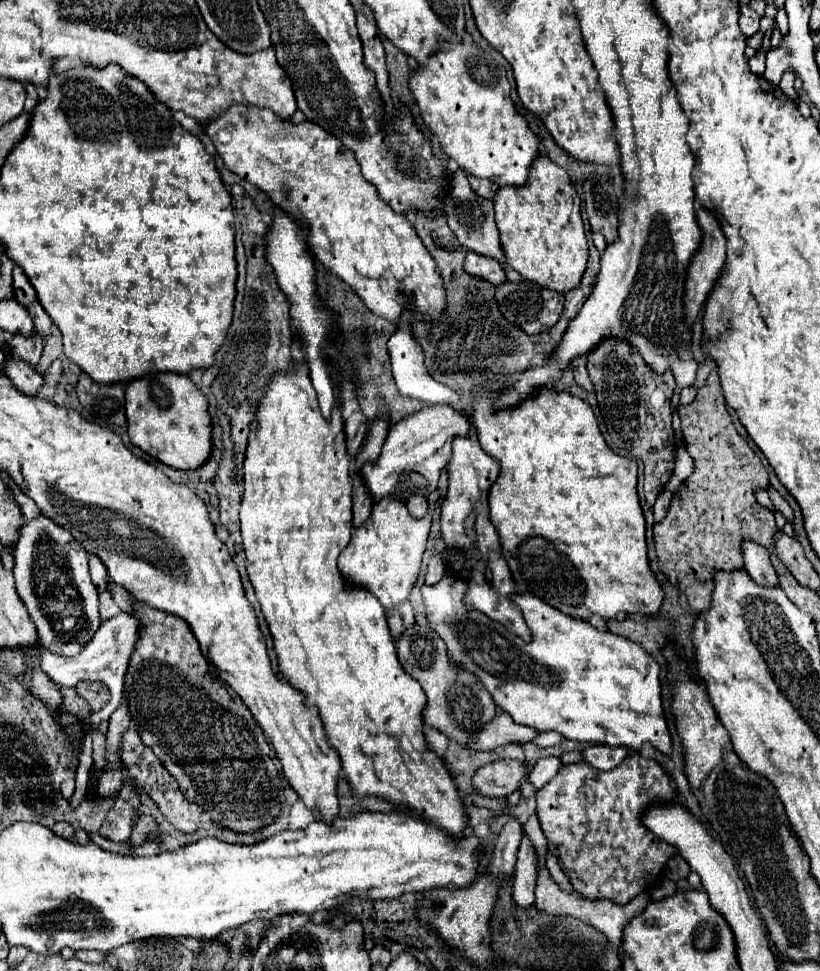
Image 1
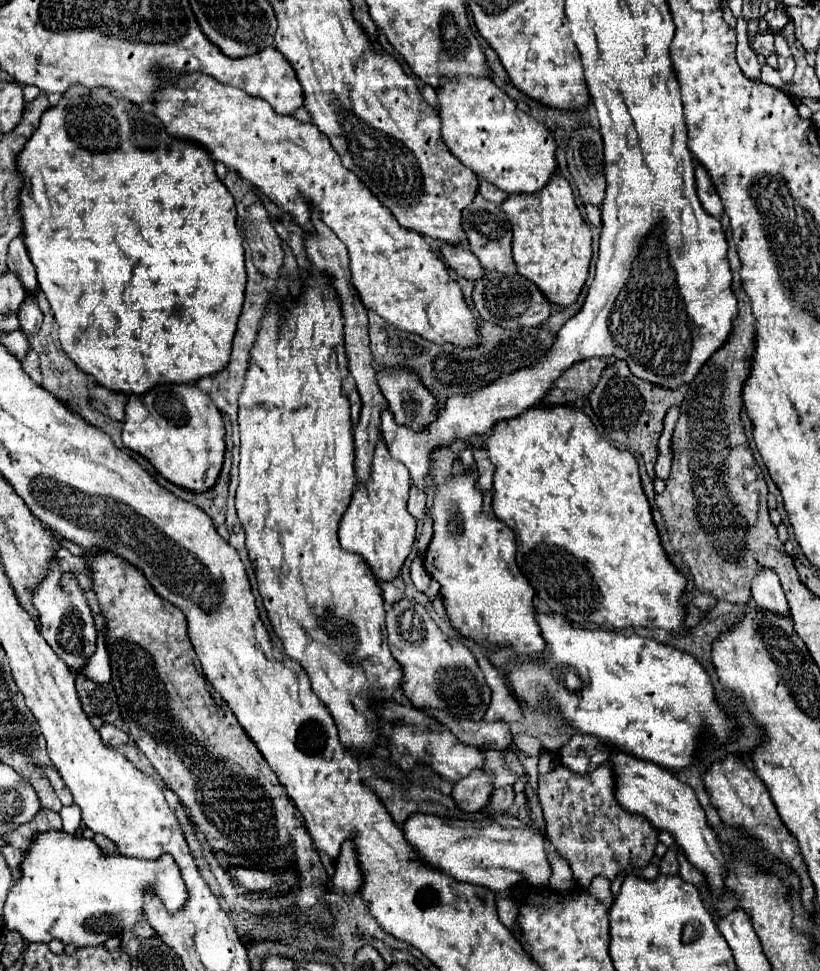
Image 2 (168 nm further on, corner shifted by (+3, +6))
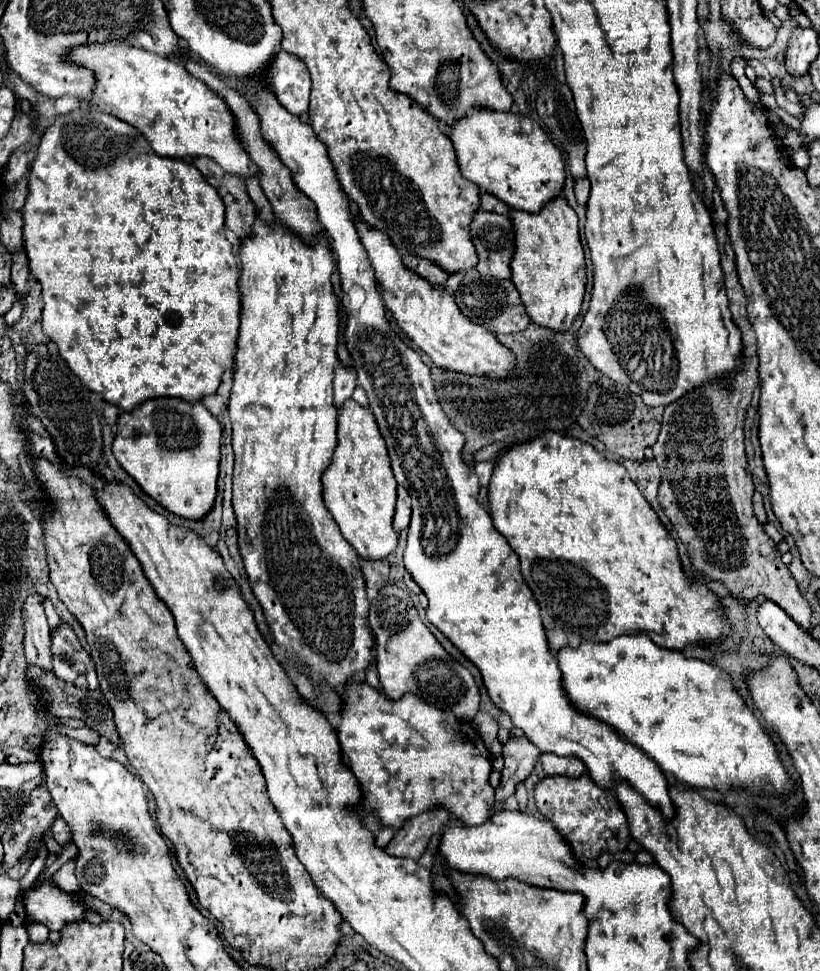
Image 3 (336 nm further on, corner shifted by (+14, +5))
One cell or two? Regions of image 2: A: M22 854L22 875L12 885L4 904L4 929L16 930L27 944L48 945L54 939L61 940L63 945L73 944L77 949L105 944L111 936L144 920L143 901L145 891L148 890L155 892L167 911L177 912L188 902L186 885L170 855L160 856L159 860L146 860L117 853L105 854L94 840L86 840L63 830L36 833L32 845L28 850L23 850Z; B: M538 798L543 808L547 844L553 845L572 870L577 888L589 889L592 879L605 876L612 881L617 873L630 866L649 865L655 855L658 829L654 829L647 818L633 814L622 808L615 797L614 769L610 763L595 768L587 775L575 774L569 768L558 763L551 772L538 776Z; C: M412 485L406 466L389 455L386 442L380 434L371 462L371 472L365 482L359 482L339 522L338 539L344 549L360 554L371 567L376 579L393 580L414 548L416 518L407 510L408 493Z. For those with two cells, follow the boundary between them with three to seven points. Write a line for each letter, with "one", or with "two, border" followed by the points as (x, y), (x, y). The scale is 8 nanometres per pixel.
A: one
B: one
C: one

